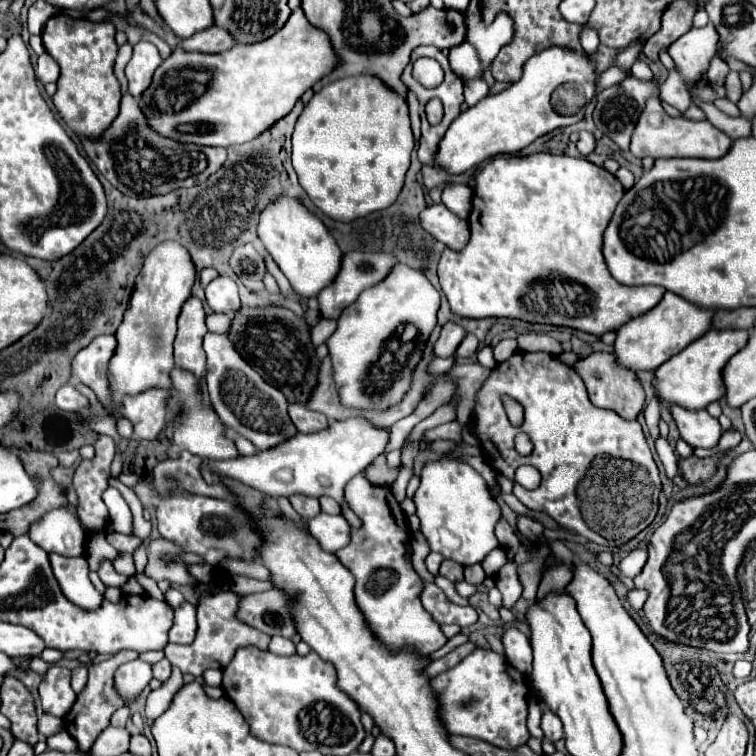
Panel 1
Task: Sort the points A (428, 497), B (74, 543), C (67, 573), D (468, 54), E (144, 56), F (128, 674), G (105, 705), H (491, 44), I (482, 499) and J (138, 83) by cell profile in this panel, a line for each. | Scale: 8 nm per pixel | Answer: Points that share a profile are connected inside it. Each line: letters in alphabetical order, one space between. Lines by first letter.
A I
B
C
D
E J
F
G
H

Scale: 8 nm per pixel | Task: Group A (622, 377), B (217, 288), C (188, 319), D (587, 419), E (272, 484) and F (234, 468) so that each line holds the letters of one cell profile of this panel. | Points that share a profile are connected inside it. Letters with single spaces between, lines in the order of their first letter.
A
B
C
D
E F

